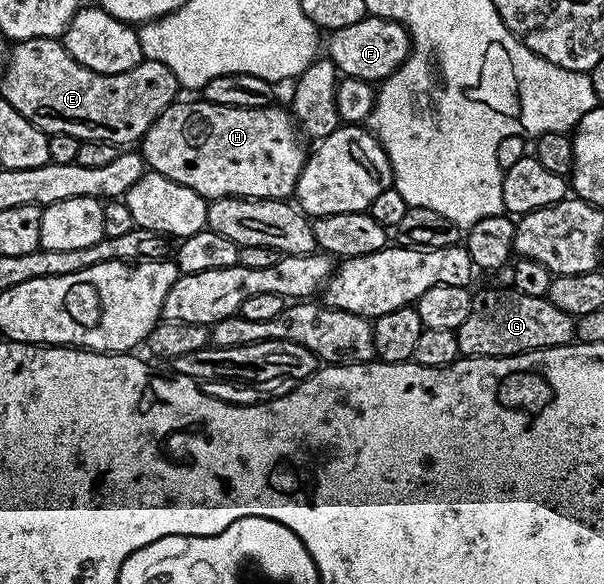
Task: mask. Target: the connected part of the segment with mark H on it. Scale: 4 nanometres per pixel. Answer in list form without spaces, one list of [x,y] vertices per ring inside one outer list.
[[[201,99],[195,101],[175,100],[174,104],[168,106],[157,119],[148,127],[148,131],[143,135],[140,142],[140,152],[142,160],[153,172],[160,175],[168,175],[168,179],[176,179],[176,183],[184,183],[184,187],[192,187],[192,191],[196,191],[207,199],[215,197],[241,197],[243,199],[286,199],[291,196],[296,187],[296,183],[300,179],[300,171],[306,165],[307,154],[302,153],[302,145],[298,142],[300,138],[299,130],[296,128],[296,122],[285,108],[278,109],[277,104],[265,105],[262,109],[245,109],[244,107],[224,107],[216,103],[208,103]]]

